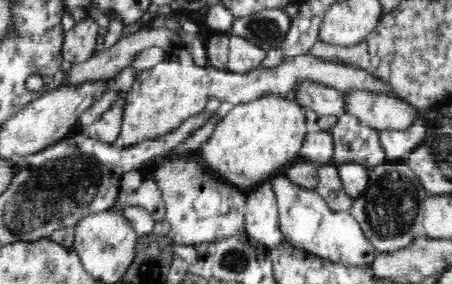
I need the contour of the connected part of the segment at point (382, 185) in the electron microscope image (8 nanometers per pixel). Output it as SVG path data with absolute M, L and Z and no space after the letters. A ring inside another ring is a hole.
M401 161L385 162L368 168L368 186L349 211L361 226L365 237L379 253L408 249L415 238L423 236L424 202L430 196L415 172Z

